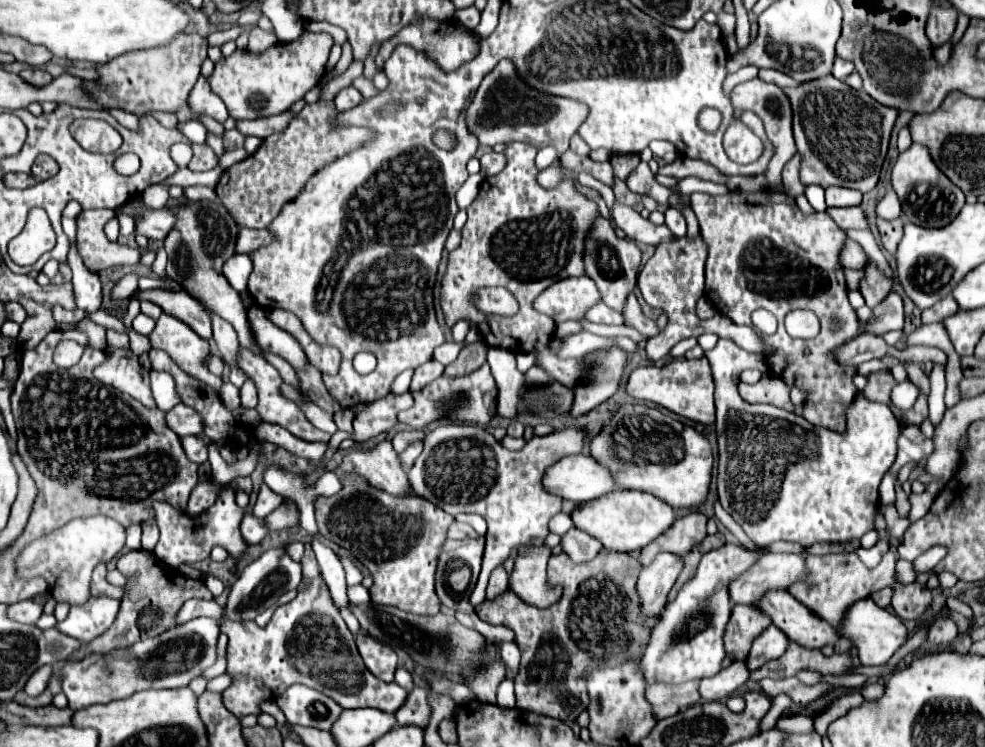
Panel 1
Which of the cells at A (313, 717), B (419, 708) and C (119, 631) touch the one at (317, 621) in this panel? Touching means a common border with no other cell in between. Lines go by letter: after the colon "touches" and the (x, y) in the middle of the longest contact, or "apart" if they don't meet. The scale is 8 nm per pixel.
A: touches (313, 689)
B: touches (401, 704)
C: touches (186, 601)

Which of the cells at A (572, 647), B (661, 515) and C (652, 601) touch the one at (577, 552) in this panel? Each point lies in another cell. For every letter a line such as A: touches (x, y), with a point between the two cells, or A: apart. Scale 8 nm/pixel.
A: touches (585, 562)
B: touches (590, 535)
C: apart

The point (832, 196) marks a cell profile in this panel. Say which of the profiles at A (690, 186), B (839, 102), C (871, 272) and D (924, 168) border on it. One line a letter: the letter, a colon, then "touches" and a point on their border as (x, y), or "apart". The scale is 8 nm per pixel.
A: apart
B: touches (846, 187)
C: apart
D: apart

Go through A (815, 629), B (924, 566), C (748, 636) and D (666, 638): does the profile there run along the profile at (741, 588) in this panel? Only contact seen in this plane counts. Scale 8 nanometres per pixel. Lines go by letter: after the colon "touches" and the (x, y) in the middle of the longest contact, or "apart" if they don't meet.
A: touches (768, 591)
B: apart
C: touches (744, 604)
D: touches (738, 575)

